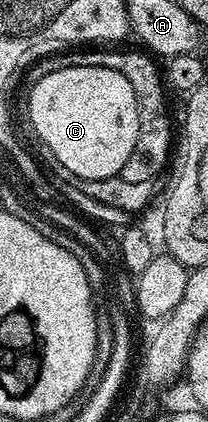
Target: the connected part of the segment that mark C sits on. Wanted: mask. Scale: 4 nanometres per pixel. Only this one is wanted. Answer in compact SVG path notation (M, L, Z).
M100 67L61 69L58 73L49 73L46 77L42 77L34 87L29 88L28 95L30 95L30 123L34 126L34 131L38 134L39 141L54 154L55 161L68 174L74 175L73 178L75 180L96 179L99 181L121 176L124 169L124 161L128 161L128 157L132 157L132 148L136 145L136 137L140 129L136 93L132 93L132 85L128 81L128 77L124 77L112 69Z

